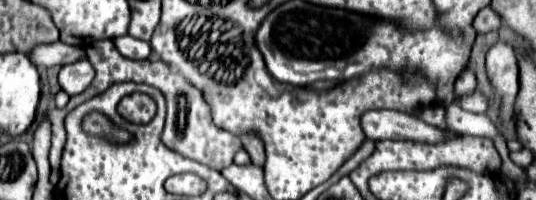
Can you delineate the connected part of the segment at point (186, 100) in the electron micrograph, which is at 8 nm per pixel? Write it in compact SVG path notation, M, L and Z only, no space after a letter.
M112 40L94 42L86 50L86 54L88 54L88 60L90 60L90 64L94 66L94 72L96 72L96 78L92 80L92 84L86 88L86 92L82 92L78 96L72 96L70 102L66 104L66 108L62 108L62 110L58 110L58 108L48 110L48 120L52 124L52 148L50 148L50 164L52 166L60 164L60 154L62 154L62 148L64 148L64 142L66 142L66 130L64 130L66 114L72 112L76 106L80 106L82 102L102 94L106 88L110 88L112 84L118 84L118 82L150 84L150 86L158 88L164 94L166 104L168 104L166 126L164 126L164 132L162 132L164 146L168 146L170 150L182 154L184 158L190 158L190 160L196 160L200 164L206 164L206 166L210 166L214 170L222 170L222 168L232 164L234 154L242 148L242 140L238 136L234 136L230 132L224 132L224 130L214 126L212 116L210 116L210 106L204 100L202 92L198 88L194 88L192 84L188 84L182 74L172 72L162 60L152 60L152 58L130 60L130 58L124 58L116 50Z

